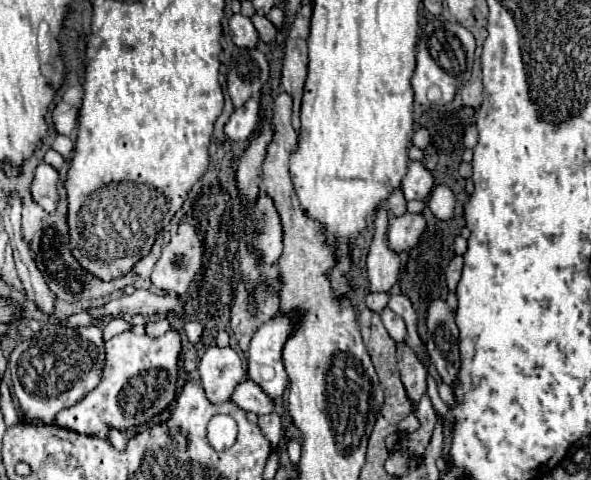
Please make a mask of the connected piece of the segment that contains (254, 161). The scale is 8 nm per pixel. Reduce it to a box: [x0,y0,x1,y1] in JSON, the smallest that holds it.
[236,128,272,200]

